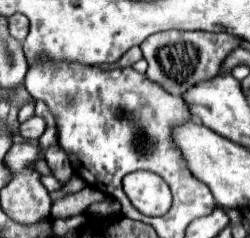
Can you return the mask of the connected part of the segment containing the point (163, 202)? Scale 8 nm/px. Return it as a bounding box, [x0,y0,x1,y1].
[124,172,172,216]

